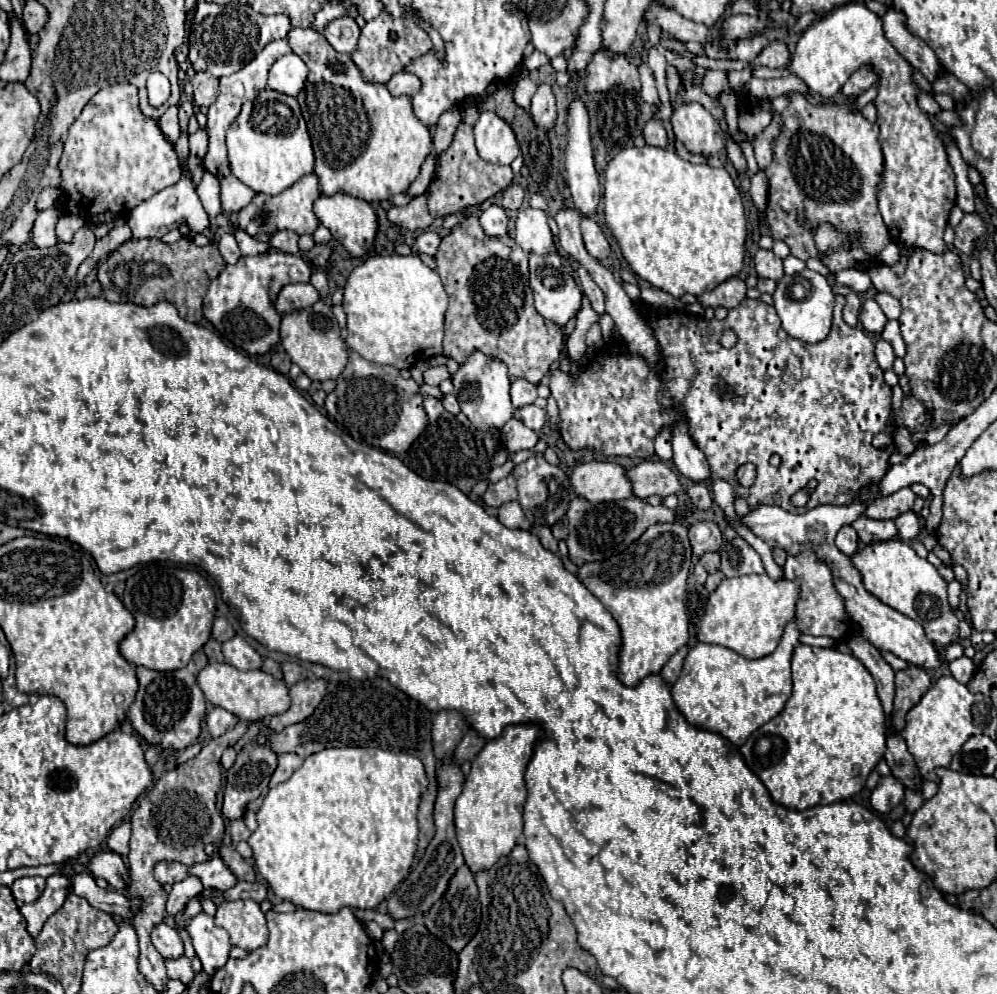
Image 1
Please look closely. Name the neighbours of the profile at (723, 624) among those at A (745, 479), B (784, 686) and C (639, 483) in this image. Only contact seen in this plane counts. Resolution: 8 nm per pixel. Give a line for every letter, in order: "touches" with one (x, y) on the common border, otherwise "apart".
A: apart
B: touches (745, 656)
C: apart

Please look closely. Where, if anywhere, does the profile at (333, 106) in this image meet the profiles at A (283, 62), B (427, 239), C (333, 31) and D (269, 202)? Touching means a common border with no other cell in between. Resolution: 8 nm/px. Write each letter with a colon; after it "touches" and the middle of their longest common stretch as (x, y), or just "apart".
A: touches (300, 58)
B: apart
C: touches (332, 45)
D: touches (318, 182)

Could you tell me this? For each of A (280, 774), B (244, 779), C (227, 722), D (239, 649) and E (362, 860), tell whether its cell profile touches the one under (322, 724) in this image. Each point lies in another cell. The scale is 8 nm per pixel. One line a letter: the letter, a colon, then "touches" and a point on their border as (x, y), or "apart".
A: touches (293, 753)
B: touches (271, 750)
C: apart
D: apart
E: touches (395, 751)

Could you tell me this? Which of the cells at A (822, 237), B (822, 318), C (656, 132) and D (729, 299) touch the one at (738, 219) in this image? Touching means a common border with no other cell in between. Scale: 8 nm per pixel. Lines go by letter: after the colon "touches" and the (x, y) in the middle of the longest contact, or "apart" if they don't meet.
A: apart
B: apart
C: touches (655, 146)
D: touches (718, 285)

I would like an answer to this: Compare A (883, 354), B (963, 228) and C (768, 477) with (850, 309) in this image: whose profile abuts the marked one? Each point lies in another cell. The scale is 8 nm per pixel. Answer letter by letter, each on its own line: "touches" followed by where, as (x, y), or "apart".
A: apart
B: apart
C: touches (842, 311)

